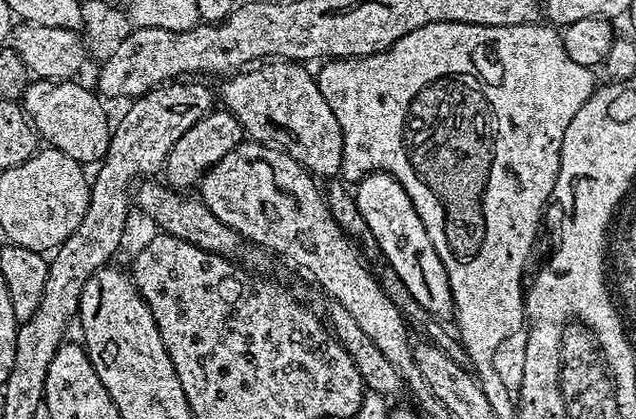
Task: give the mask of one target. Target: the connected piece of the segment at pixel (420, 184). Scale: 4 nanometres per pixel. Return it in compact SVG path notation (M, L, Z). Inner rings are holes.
M435 22L434 24L426 24L422 28L414 28L414 32L410 32L406 36L402 36L393 46L386 50L380 50L377 54L371 54L365 58L333 58L325 61L320 72L315 75L318 88L321 89L322 96L326 98L326 104L333 109L334 116L337 117L338 124L341 125L344 143L342 144L342 162L341 171L342 178L345 183L355 184L364 177L365 174L376 171L385 174L393 174L398 181L406 188L406 192L410 196L410 200L414 204L414 208L418 212L418 216L422 216L422 224L426 224L426 232L430 232L430 240L434 244L434 252L438 252L438 256L442 260L442 264L448 273L450 280L450 288L452 289L452 305L454 307L454 318L526 318L524 312L525 291L520 290L520 281L524 278L524 265L528 262L528 253L532 250L532 245L536 242L536 225L541 225L542 215L545 213L546 207L549 205L552 197L552 189L554 188L554 180L558 176L558 164L560 163L560 149L562 148L562 136L566 136L566 128L570 128L570 120L574 120L574 112L578 112L578 108L582 108L582 104L586 104L586 100L594 89L594 81L592 82L593 71L582 64L574 64L574 60L570 60L570 56L564 47L563 37L551 25L548 24L529 24L526 26L471 26L470 24L462 24L461 22Z

